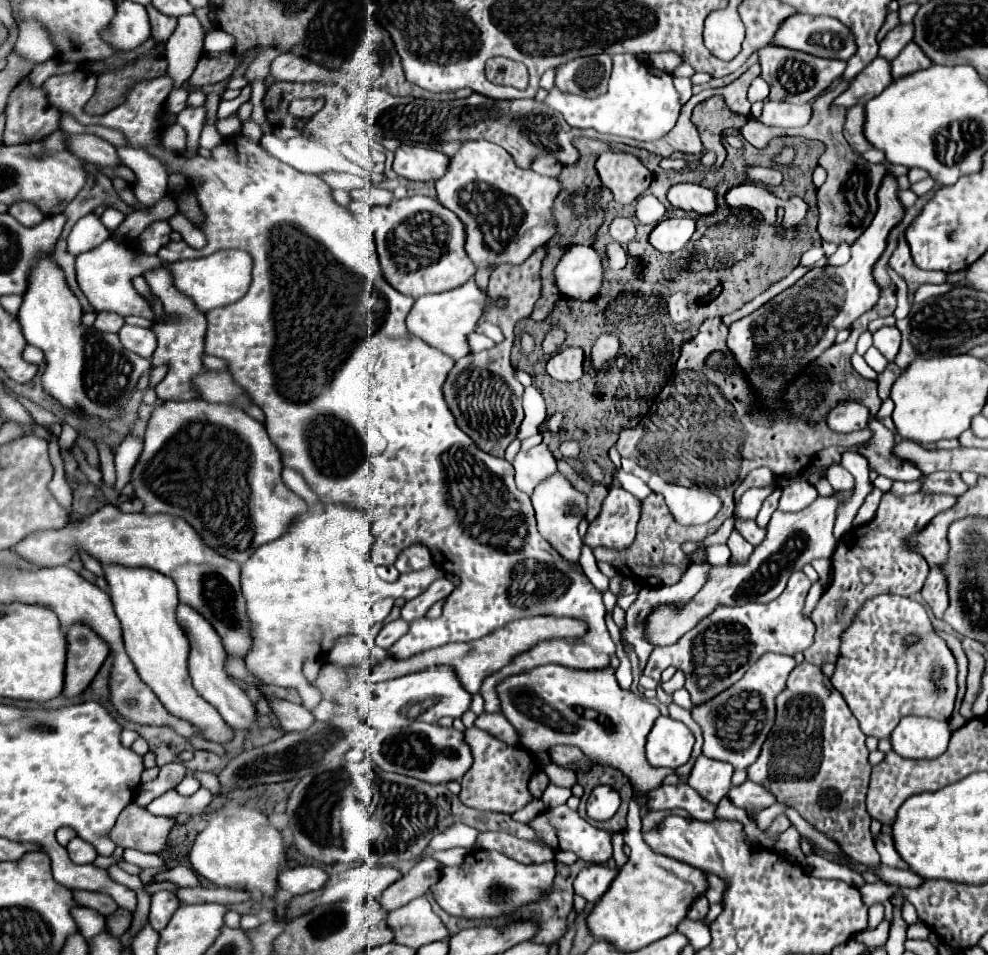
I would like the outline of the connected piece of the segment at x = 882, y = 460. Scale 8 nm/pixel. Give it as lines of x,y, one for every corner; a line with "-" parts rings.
876,418
870,420
868,428
872,430
872,438
867,441
865,447
855,447
854,450
860,452
868,462
870,470
876,470
882,476
888,476
892,480
902,480
902,482
912,482
922,476
922,472
908,460
900,460
894,454
894,433
890,432
886,426
882,426

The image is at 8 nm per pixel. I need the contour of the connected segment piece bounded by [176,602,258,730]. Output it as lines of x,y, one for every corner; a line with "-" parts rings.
178,604
176,606
176,620
180,624
180,628
184,630
188,642
190,642
190,656
188,656
188,670
190,670
190,678
194,688
198,690
198,694
202,698
206,698
224,718
224,722
236,730
252,730
258,726
258,714
254,710
254,704
250,702
250,698
244,694
244,690
230,678
226,676
224,670
224,646
220,636
214,632
212,624
200,616
192,606
188,604

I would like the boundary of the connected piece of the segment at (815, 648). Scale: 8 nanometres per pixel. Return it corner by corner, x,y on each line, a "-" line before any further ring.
892,492
882,494
874,520
846,534
832,556
834,576
832,576
832,584
822,594
818,606
812,612
816,634
814,634
814,644
804,650
806,662
816,666
822,666
824,662
834,664
834,660
838,658
840,636
846,624
850,624
854,612
858,612
858,608
868,598
874,598
878,594
888,594
888,592
894,592
898,596
912,596
922,590
930,568
926,560
922,560
922,556
914,556
914,552
906,552
906,536
910,536
910,532
918,532
922,524
928,524
930,518
934,518
938,512
944,512
946,508
952,508
954,504
956,498
948,494
922,494
922,492
912,496
896,496

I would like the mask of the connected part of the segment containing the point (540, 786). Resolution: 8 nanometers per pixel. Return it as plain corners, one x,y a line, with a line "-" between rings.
539,770
532,775
528,787
534,798
540,798
542,792
546,789
549,784
549,778
544,771

